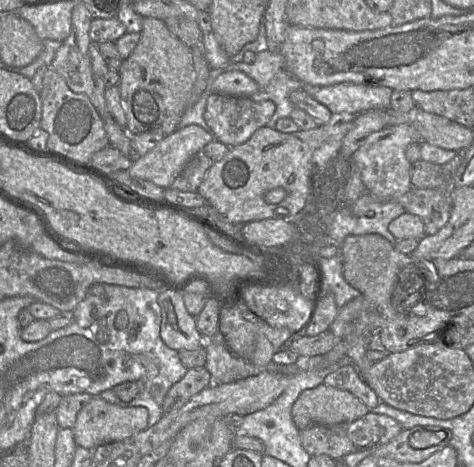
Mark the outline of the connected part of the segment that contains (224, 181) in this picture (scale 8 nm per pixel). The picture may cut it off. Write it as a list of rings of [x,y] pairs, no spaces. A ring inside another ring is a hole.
[[[333,116],[328,124],[292,133],[282,133],[263,126],[246,142],[230,147],[229,152],[207,171],[197,192],[234,224],[270,218],[302,221],[307,204],[326,183],[330,159],[339,152],[352,123],[353,118]],[[275,188],[285,189],[285,199],[279,204],[266,203],[265,193]]]

